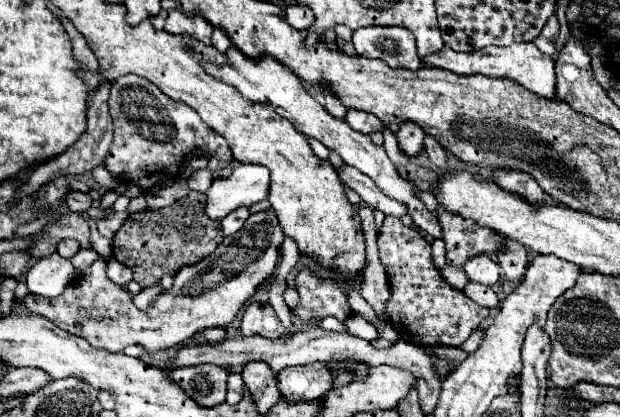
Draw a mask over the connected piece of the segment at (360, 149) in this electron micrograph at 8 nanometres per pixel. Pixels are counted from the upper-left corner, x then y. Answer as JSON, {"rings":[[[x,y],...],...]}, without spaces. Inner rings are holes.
{"rings":[[[230,47],[228,53],[228,63],[224,67],[216,67],[212,63],[206,63],[206,71],[210,75],[214,75],[216,79],[234,85],[242,95],[246,95],[246,99],[254,101],[254,103],[266,103],[268,107],[272,107],[272,111],[282,117],[288,119],[296,131],[304,133],[306,137],[318,139],[322,145],[326,145],[328,149],[336,151],[342,161],[346,165],[356,167],[358,171],[362,171],[364,175],[368,175],[380,189],[384,195],[388,195],[390,199],[396,199],[400,203],[404,203],[408,207],[408,215],[414,219],[414,223],[428,235],[432,237],[440,237],[442,229],[438,223],[438,217],[432,215],[424,203],[416,197],[416,187],[412,181],[406,181],[400,177],[396,165],[388,159],[384,147],[378,147],[372,143],[372,139],[368,135],[362,135],[354,129],[348,127],[346,121],[342,119],[334,119],[324,107],[320,107],[302,87],[302,81],[298,81],[298,77],[294,77],[288,67],[282,67],[282,63],[278,63],[272,57],[262,57],[262,59],[248,59],[244,55],[240,55],[240,51],[236,47]]]}

